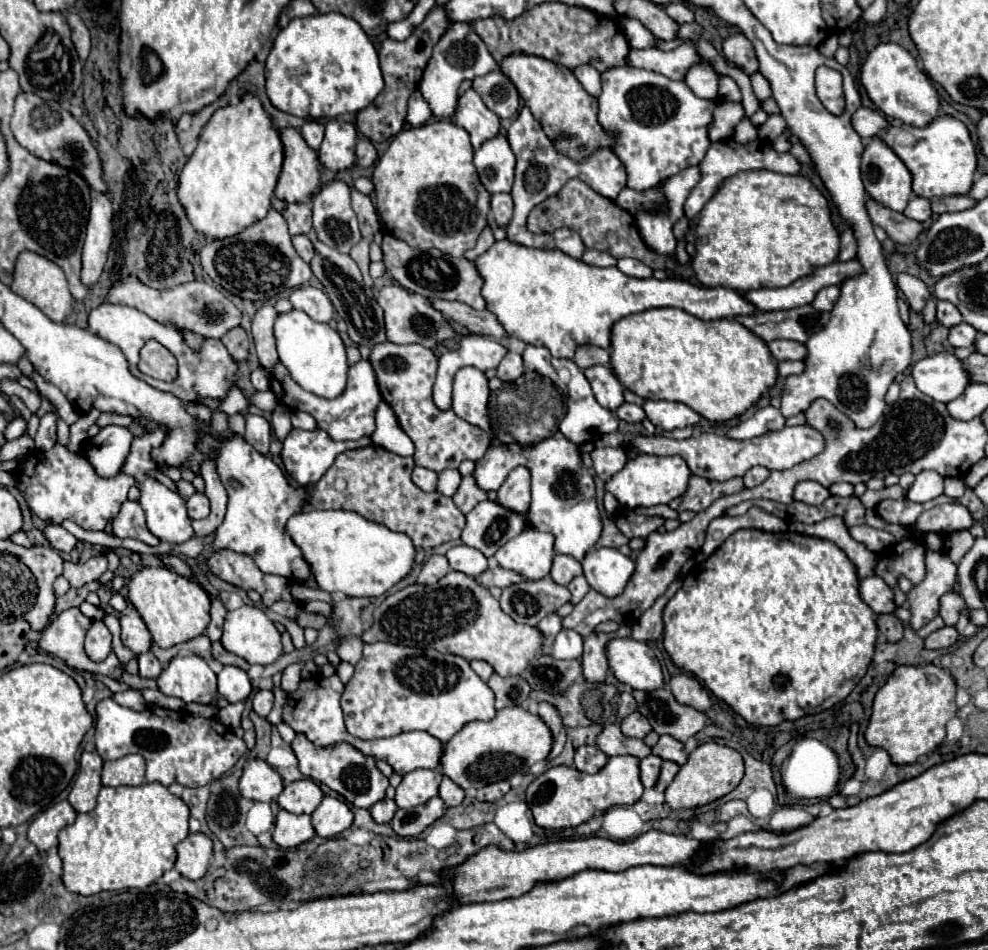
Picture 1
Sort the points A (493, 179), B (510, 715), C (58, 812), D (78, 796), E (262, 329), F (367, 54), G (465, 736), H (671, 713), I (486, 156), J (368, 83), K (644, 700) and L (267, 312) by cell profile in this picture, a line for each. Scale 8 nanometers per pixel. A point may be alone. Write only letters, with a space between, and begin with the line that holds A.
A I
B G
C
D
E L
F J
H K

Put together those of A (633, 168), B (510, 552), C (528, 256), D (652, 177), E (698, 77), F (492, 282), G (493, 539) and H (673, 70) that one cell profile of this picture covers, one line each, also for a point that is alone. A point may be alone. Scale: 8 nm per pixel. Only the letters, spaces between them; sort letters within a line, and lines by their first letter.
A D
B
C F
E
G
H

